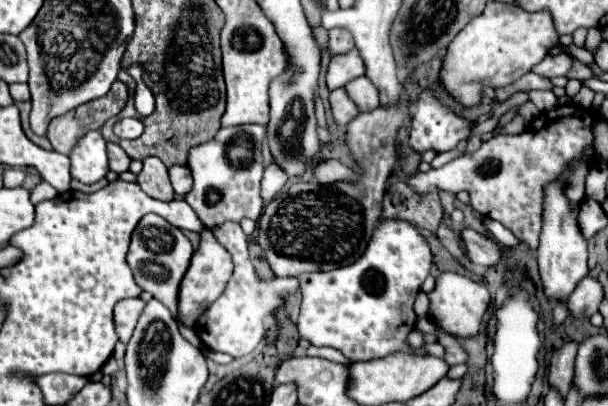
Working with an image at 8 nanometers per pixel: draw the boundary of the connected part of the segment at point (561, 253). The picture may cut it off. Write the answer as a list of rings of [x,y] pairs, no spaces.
[[[552,182],[548,188],[544,188],[546,200],[544,200],[544,226],[540,234],[540,246],[538,246],[538,266],[540,266],[540,280],[542,288],[548,300],[558,300],[558,302],[568,302],[568,296],[574,292],[578,282],[588,274],[586,258],[586,240],[582,238],[582,232],[578,228],[576,216],[578,210],[574,210],[564,198],[564,184]]]

